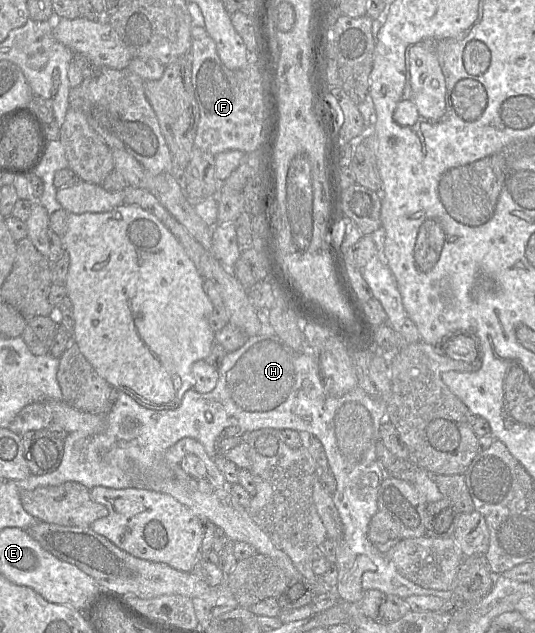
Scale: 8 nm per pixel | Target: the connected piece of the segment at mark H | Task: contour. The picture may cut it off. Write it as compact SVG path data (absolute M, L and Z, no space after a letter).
M265 329L265 331L259 335L248 336L247 341L241 348L233 352L228 352L220 368L218 369L218 373L219 373L219 378L218 378L217 384L211 392L200 393L196 391L194 388L189 389L188 391L185 392L180 405L176 409L171 409L171 410L148 409L140 405L135 399L133 399L130 395L126 394L125 392L118 391L117 399L115 403L113 404L111 410L106 414L106 428L102 432L96 435L93 435L91 437L86 437L86 438L89 438L91 440L93 439L94 449L96 450L96 452L98 452L98 456L101 456L102 459L103 459L103 454L108 452L110 449L121 448L121 454L125 453L131 459L131 461L133 462L133 465L138 469L140 473L143 473L144 476L176 478L173 475L172 470L169 468L169 466L165 462L165 452L167 451L168 448L173 446L176 442L178 442L182 438L190 437L190 438L196 439L203 445L207 454L211 458L215 458L217 455L217 451L215 448L215 441L219 436L221 436L222 430L228 426L238 426L244 433L252 432L254 430L258 430L261 428L275 428L279 430L293 429L299 432L310 433L314 435L322 443L323 448L325 450L329 467L331 468L334 474L335 480L336 480L336 489L332 495L332 498L338 510L341 523L342 523L342 539L356 555L367 555L376 566L375 571L366 571L363 573L362 580L361 580L363 589L365 591L370 590L370 589L377 589L381 591L382 593L384 593L385 595L395 595L402 599L406 599L407 597L412 596L412 595L431 595L431 596L439 597L443 600L454 600L454 593L452 590L442 591L442 590L424 588L411 582L406 577L401 575L399 571L397 570L396 566L394 565L394 563L387 557L386 555L387 553L380 552L376 548L376 546L370 541L368 537L368 526L369 526L370 520L374 516L374 514L379 510L379 507L378 507L379 487L386 476L386 473L384 469L382 468L381 462L379 461L376 455L376 443L379 440L379 428L382 422L384 422L386 418L386 404L373 399L362 388L358 386L340 397L334 397L330 395L325 389L325 385L321 378L319 365L318 365L315 355L310 350L294 350L293 348L288 346L273 330L269 330L269 329Z

